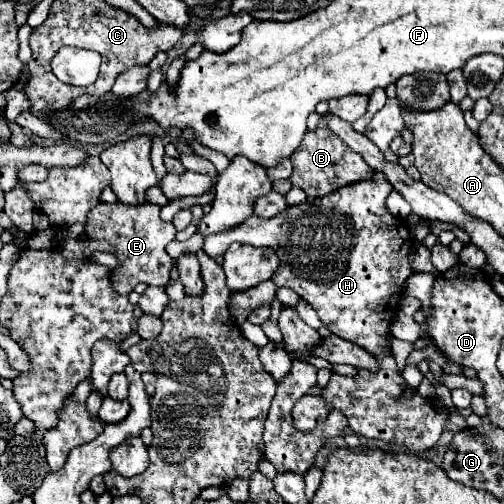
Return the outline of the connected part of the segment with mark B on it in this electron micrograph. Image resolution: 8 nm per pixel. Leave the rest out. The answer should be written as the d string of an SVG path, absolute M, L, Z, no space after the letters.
M320 119L318 127L314 131L306 131L300 147L292 153L290 161L294 165L294 171L290 175L292 185L304 189L310 199L328 195L330 191L334 191L346 183L356 183L360 179L368 179L372 175L372 169L368 167L368 163L364 163L364 159L360 159L360 155L356 155L356 151L352 151L346 143L336 139L336 135L332 135L332 131L328 131L324 127L324 119Z

